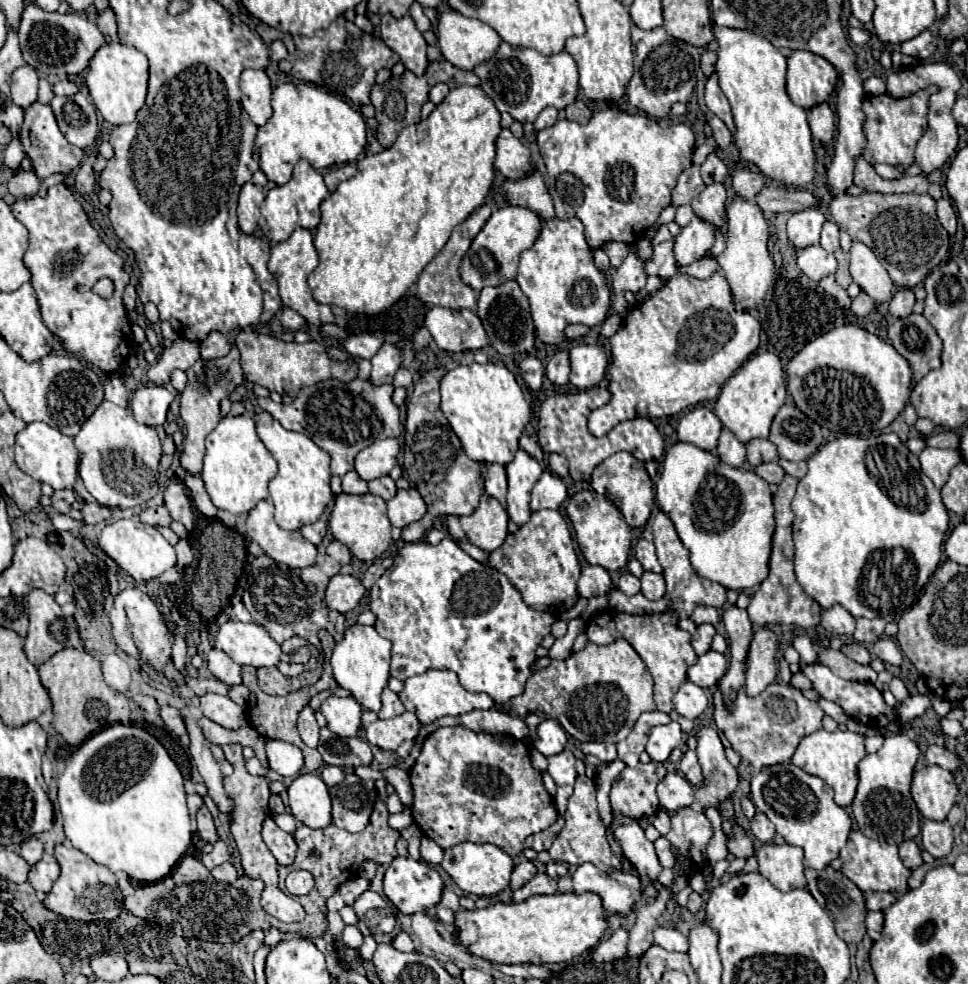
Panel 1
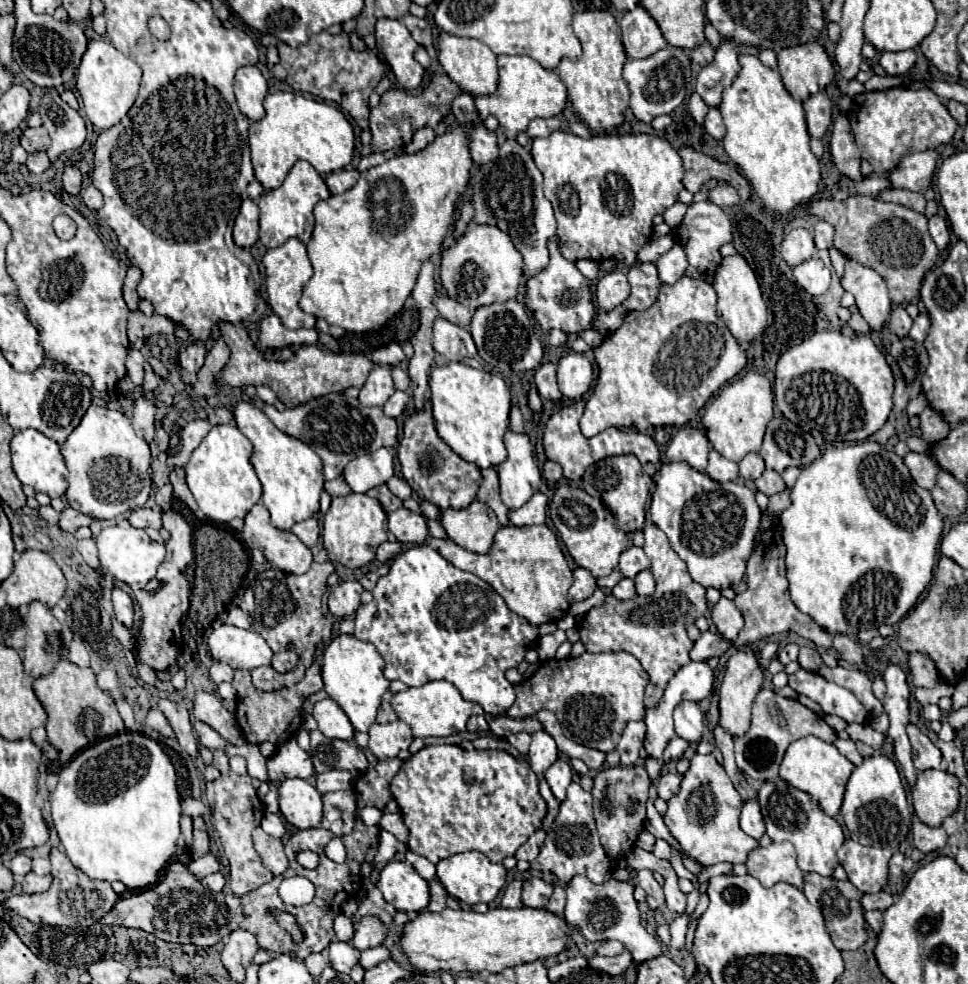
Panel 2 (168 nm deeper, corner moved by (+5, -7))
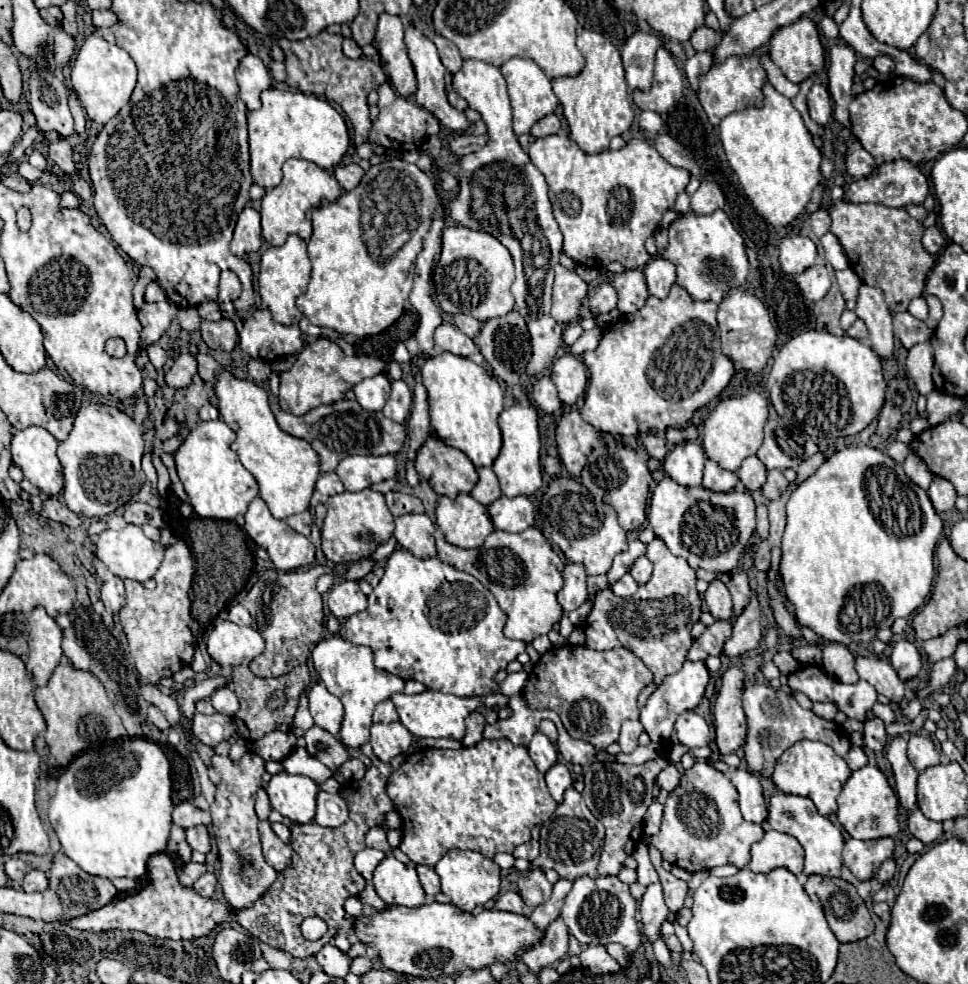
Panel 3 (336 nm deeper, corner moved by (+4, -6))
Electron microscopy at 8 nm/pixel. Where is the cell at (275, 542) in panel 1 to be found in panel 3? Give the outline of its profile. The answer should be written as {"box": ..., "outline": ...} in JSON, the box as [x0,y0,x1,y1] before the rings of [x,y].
{"box":[244,498,314,570],"outline":[[[254,498],[252,500],[252,504],[248,506],[248,512],[246,512],[244,518],[246,518],[244,528],[246,528],[248,536],[258,546],[264,546],[264,550],[270,554],[270,560],[274,562],[274,566],[278,570],[294,570],[294,568],[302,568],[302,566],[314,564],[314,546],[312,546],[312,542],[306,536],[302,536],[296,530],[292,530],[286,522],[276,520],[270,514],[270,510],[268,510],[268,506],[266,506],[266,502],[262,498]]]}

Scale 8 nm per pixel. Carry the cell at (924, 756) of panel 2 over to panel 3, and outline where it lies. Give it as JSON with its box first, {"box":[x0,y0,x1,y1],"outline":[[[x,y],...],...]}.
{"box":[910,734,940,772],"outline":[[[912,734],[910,736],[910,762],[918,772],[926,770],[928,766],[940,764],[940,754],[938,754],[934,742],[926,736]]]}

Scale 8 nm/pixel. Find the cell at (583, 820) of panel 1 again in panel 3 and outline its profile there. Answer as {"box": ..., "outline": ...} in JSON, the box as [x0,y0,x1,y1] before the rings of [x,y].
{"box":[532,788,604,880],"outline":[[[568,788],[564,802],[558,804],[554,814],[542,824],[540,832],[540,856],[532,860],[532,868],[554,868],[560,878],[576,880],[580,876],[598,876],[598,860],[604,844],[604,826],[584,804],[582,794],[576,788]]]}

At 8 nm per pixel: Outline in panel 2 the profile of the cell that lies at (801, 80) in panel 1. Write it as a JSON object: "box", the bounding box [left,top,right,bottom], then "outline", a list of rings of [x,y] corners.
{"box":[777,39,835,101],"outline":[[[817,39],[781,49],[777,63],[783,85],[797,101],[807,99],[815,91],[823,91],[835,77],[833,63]]]}

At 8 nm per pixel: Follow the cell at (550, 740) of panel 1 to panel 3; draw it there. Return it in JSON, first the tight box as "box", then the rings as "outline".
{"box":[528,732,558,772],"outline":[[[536,732],[532,742],[528,744],[528,752],[530,752],[530,758],[534,760],[536,768],[540,772],[546,772],[550,766],[556,764],[558,760],[558,752],[556,752],[556,746],[542,734],[542,732]]]}

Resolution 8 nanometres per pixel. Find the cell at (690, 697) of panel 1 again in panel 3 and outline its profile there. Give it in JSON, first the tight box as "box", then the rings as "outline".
{"box":[674,710,710,748],"outline":[[[686,710],[684,714],[680,714],[676,718],[674,730],[678,740],[688,748],[700,748],[710,742],[710,728],[706,720],[694,710]]]}

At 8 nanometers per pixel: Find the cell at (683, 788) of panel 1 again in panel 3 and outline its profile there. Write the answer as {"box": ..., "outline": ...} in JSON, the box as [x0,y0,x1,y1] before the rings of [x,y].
{"box":[658,764,680,792],"outline":[[[668,764],[668,766],[658,774],[658,784],[660,784],[664,790],[668,790],[668,792],[672,792],[672,790],[680,784],[680,772],[676,770],[674,764]]]}

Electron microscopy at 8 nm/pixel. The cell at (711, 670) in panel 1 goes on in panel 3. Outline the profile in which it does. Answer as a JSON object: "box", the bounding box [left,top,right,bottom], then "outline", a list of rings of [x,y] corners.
{"box":[640,660,710,744],"outline":[[[688,660],[682,664],[682,668],[676,674],[664,678],[664,682],[656,688],[656,692],[648,698],[646,706],[640,710],[640,722],[652,742],[666,744],[670,740],[676,716],[680,712],[684,712],[688,708],[696,708],[700,704],[704,690],[708,686],[708,680],[710,680],[710,676],[708,676],[706,664],[704,662],[688,662]]]}

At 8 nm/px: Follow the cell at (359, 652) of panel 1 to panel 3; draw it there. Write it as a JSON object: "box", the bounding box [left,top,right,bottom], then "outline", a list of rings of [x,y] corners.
{"box":[312,636,404,748],"outline":[[[332,636],[328,640],[320,640],[312,650],[314,668],[322,678],[328,692],[336,694],[344,704],[344,732],[340,730],[340,740],[348,748],[358,748],[368,742],[370,726],[372,726],[372,712],[378,702],[388,700],[394,692],[404,690],[404,680],[392,676],[384,670],[374,668],[374,654],[368,646],[356,646],[340,636]]]}

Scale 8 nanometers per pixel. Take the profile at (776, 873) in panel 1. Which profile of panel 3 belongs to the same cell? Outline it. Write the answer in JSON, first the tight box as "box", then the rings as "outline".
{"box":[748,830,804,876],"outline":[[[770,830],[760,842],[752,846],[752,860],[748,868],[756,874],[768,874],[774,868],[786,868],[794,876],[802,876],[804,850],[796,838]]]}

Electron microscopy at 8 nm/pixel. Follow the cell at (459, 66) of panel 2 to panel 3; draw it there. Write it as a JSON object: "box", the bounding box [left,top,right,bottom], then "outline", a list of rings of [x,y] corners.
{"box":[450,60,562,374],"outline":[[[464,60],[462,68],[452,78],[452,86],[468,100],[470,108],[482,114],[490,142],[480,152],[462,158],[460,190],[450,204],[450,216],[470,230],[482,230],[496,236],[510,250],[516,266],[512,294],[532,338],[532,360],[526,366],[526,372],[538,374],[552,364],[552,358],[562,344],[562,326],[548,314],[554,266],[562,254],[562,234],[552,216],[548,186],[512,130],[512,108],[500,68],[482,60]]]}

